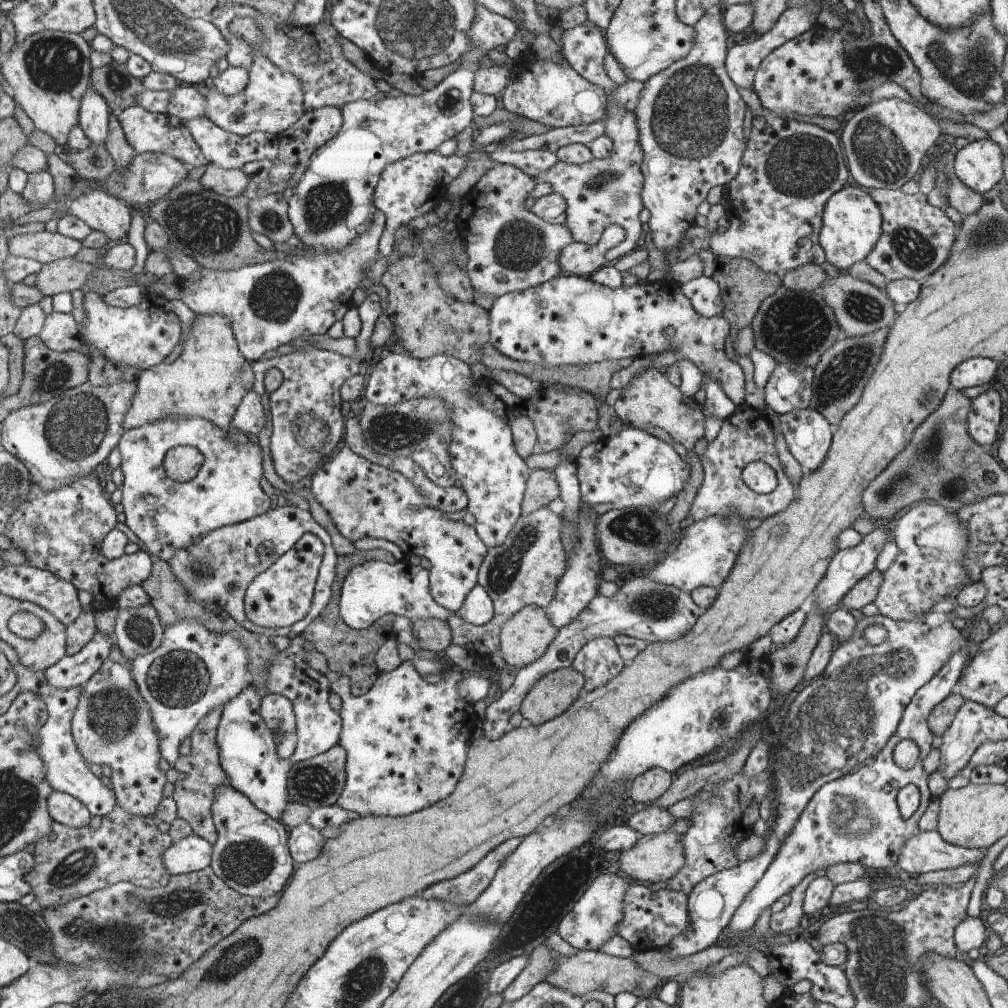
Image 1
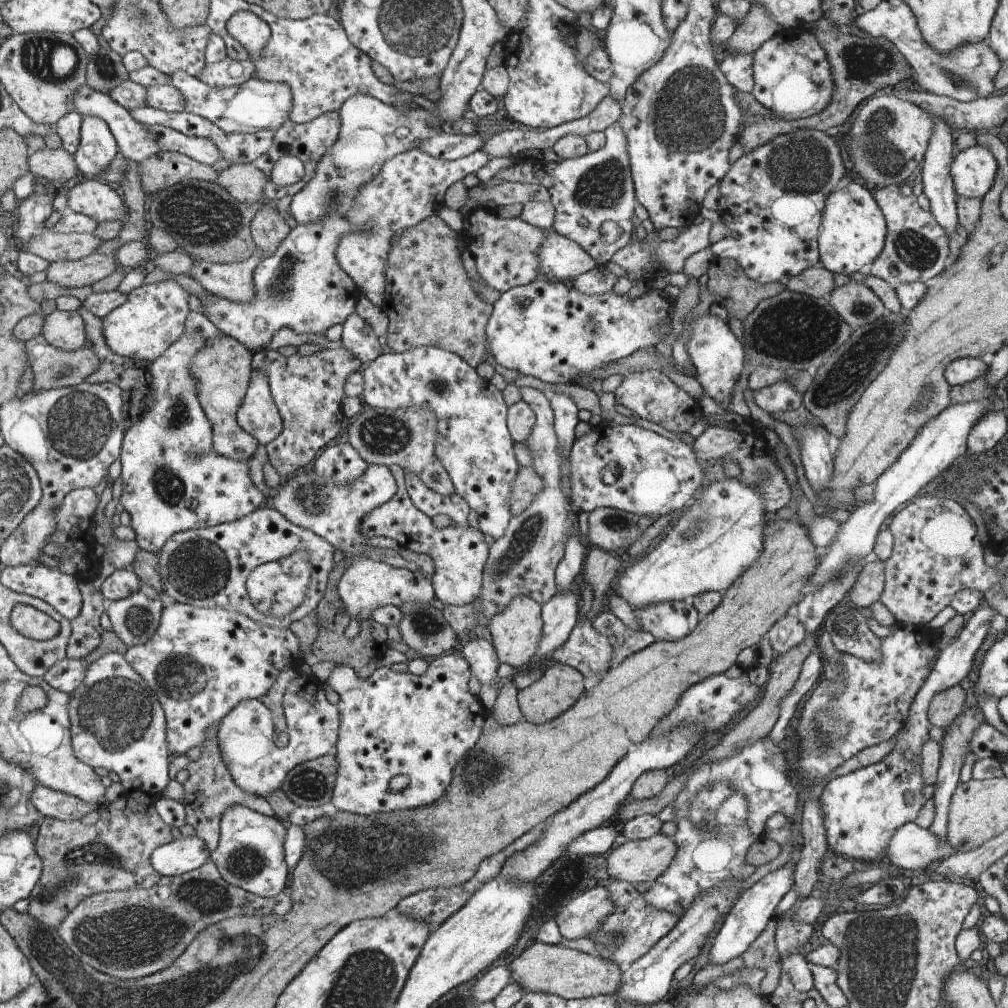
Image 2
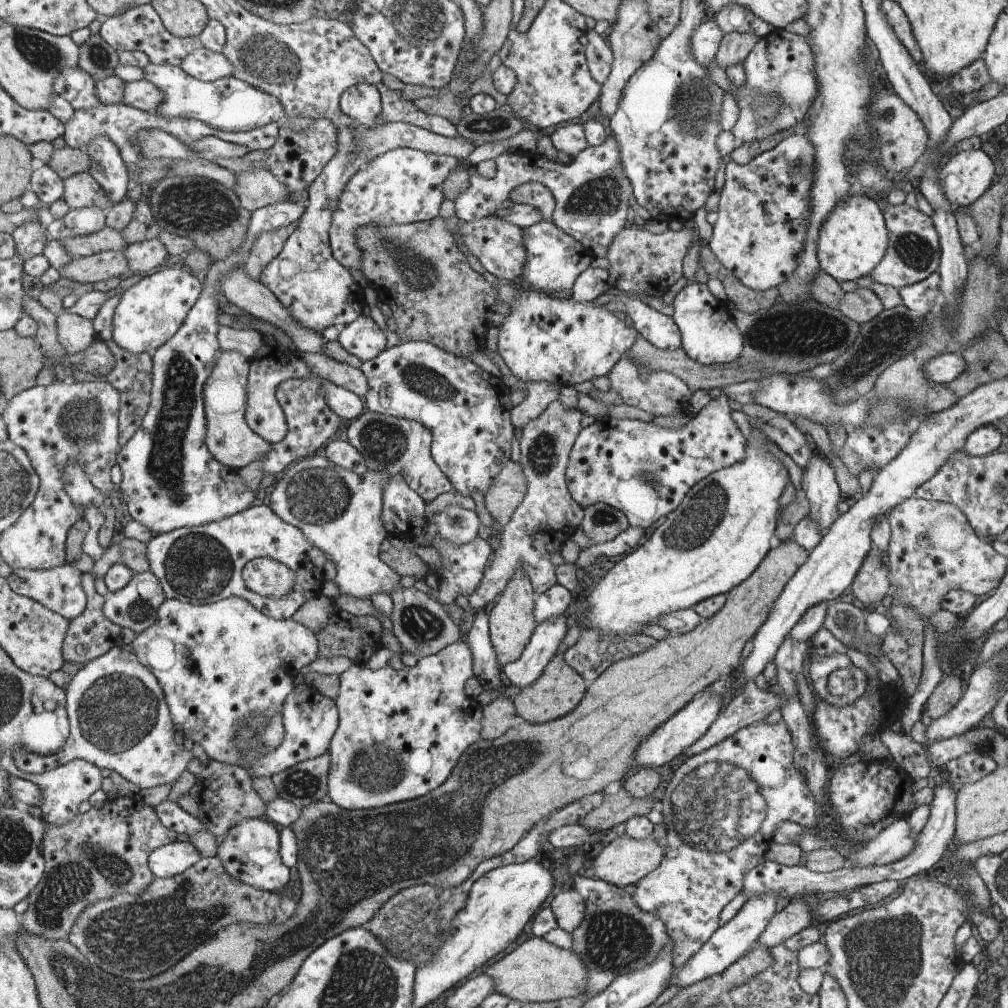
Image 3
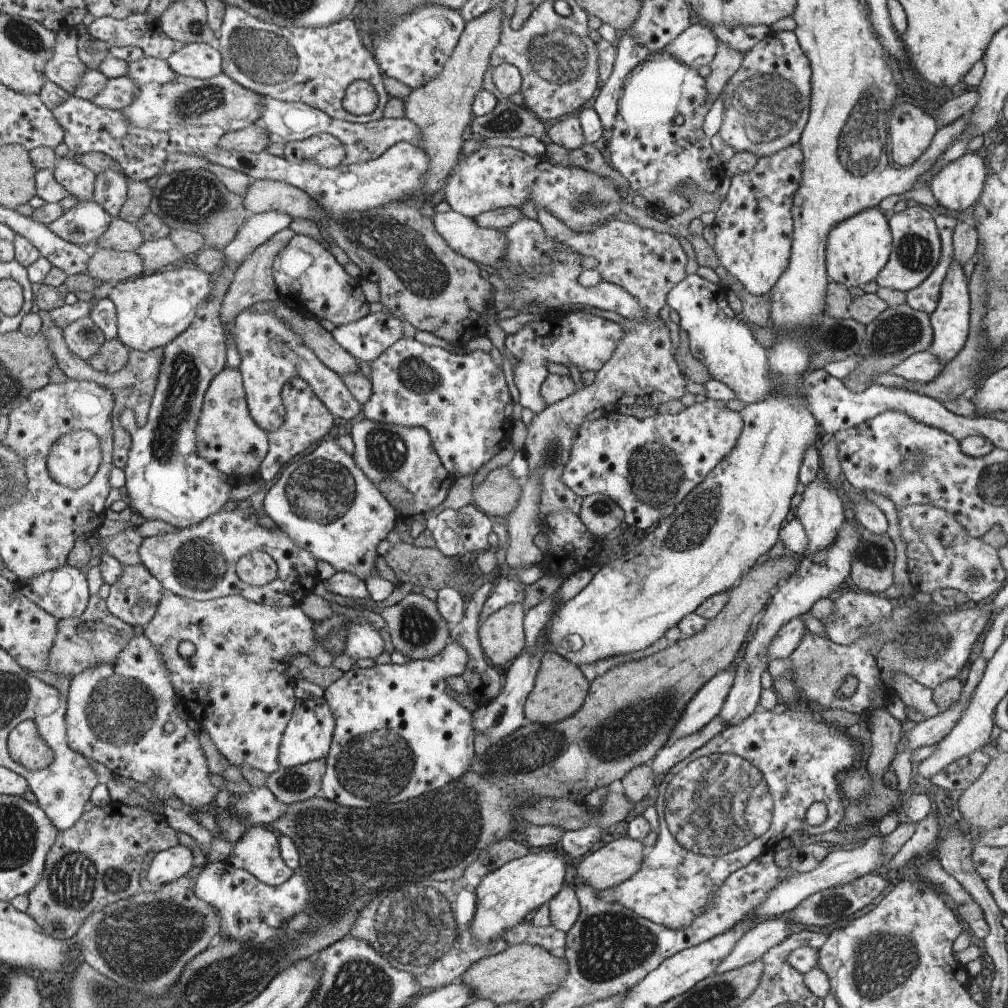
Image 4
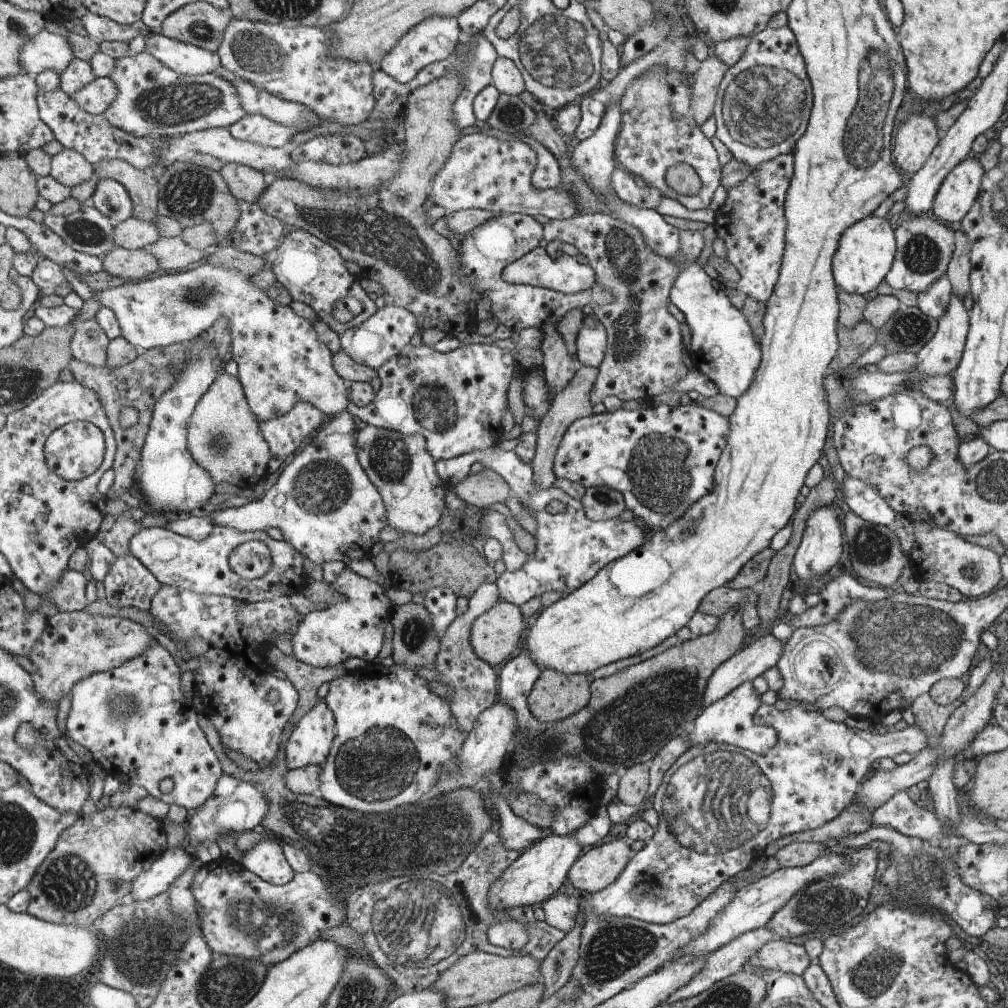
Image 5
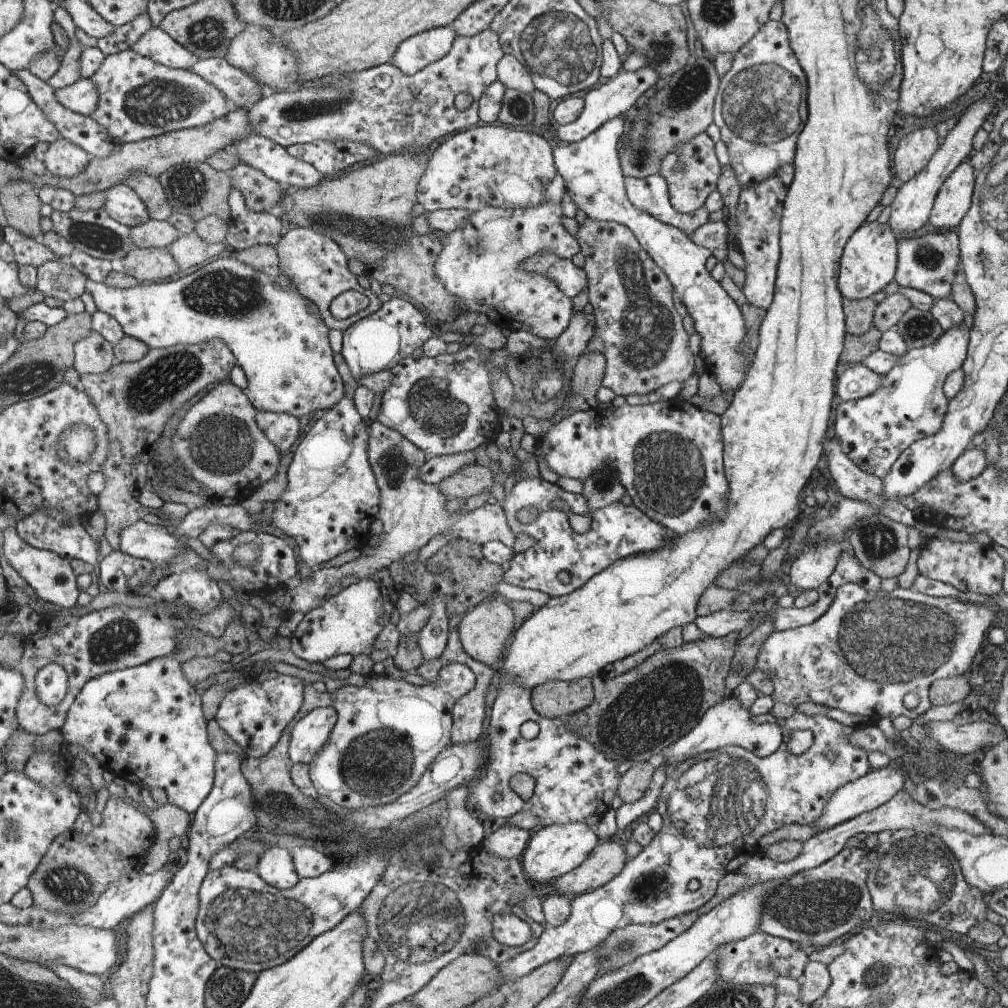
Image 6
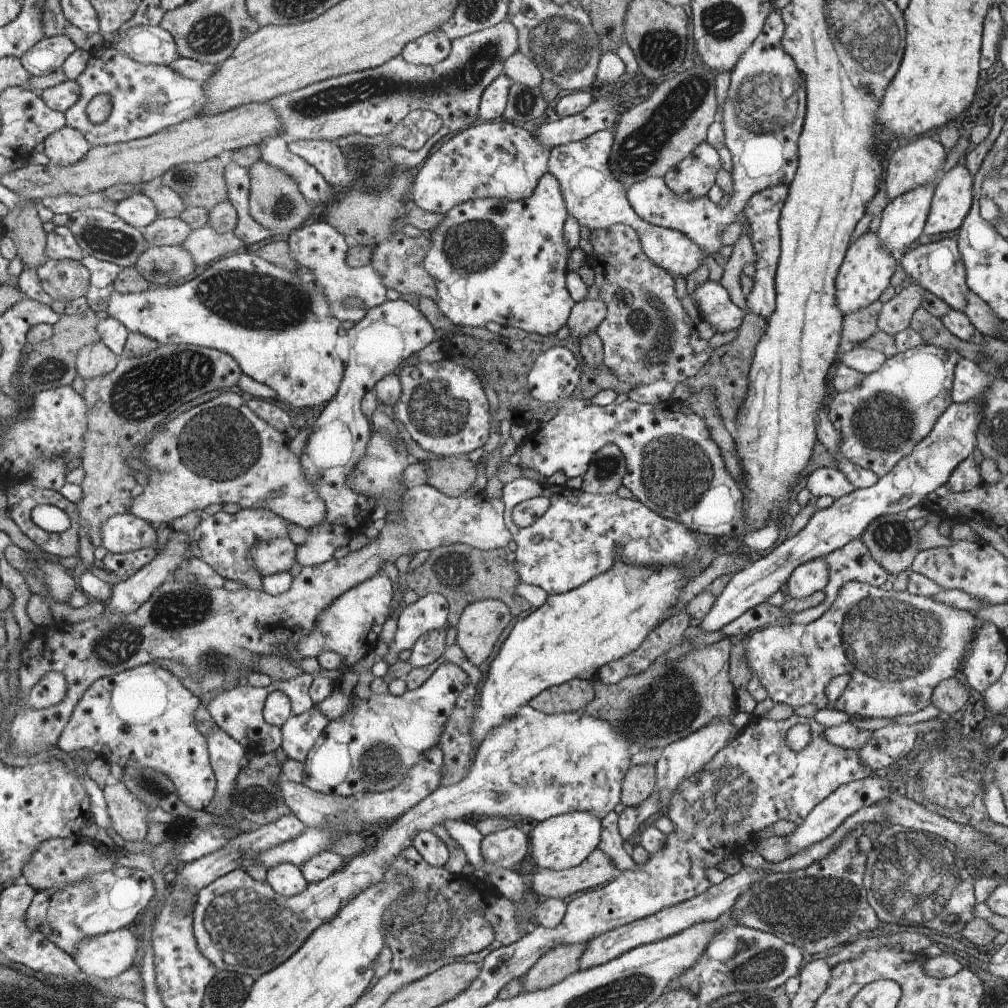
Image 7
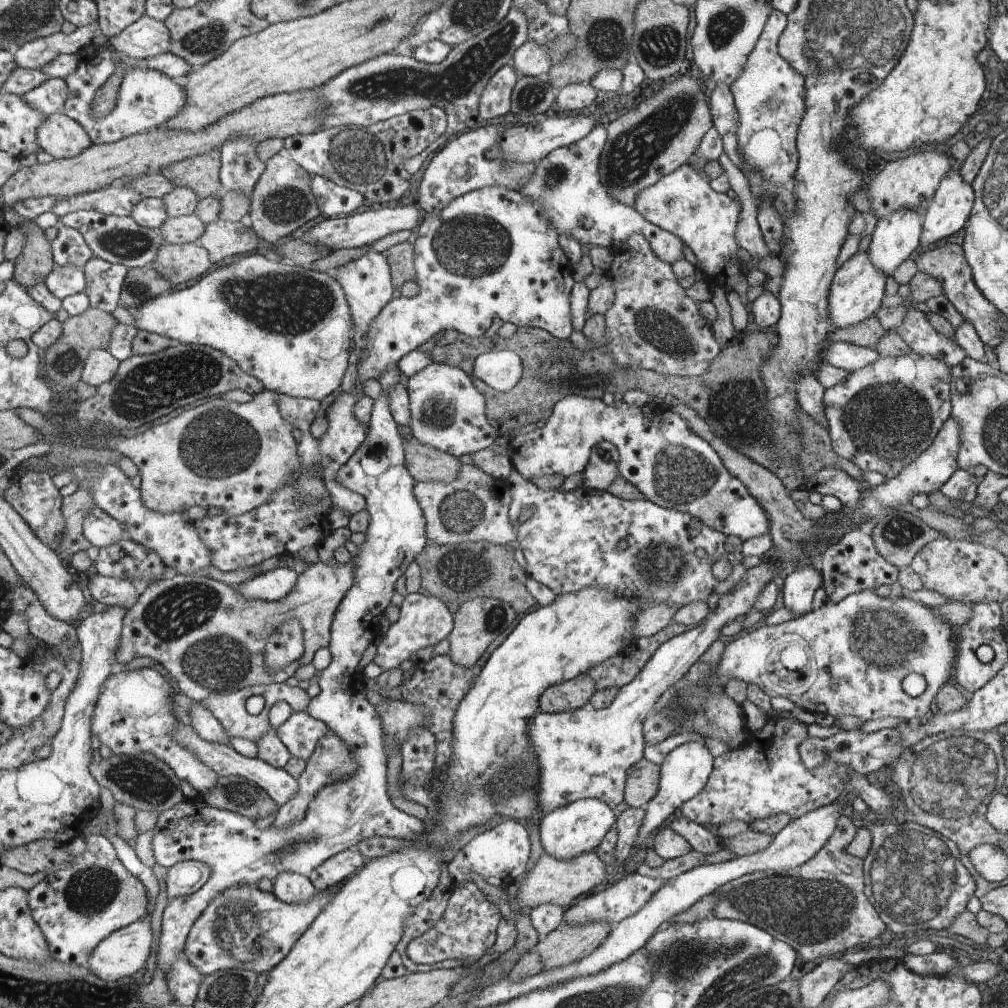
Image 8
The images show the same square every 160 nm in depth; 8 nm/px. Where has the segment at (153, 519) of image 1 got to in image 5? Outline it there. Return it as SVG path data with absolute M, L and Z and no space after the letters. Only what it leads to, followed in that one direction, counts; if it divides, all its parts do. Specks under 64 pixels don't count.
M206 333L188 341L188 366L183 376L176 381L157 403L151 420L147 444L143 447L142 458L137 468L140 492L146 509L153 512L165 510L200 514L206 500L214 494L215 480L202 466L195 462L187 447L188 420L192 416L200 396L211 389L218 376L218 350L206 340Z

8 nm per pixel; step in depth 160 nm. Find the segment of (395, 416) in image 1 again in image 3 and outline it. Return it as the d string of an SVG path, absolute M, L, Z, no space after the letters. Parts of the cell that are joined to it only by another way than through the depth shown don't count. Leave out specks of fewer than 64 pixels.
M366 410L348 426L346 434L348 442L366 459L367 472L376 474L386 471L390 476L401 473L412 490L415 490L426 504L442 493L454 491L450 479L432 458L431 445L434 435L423 423Z

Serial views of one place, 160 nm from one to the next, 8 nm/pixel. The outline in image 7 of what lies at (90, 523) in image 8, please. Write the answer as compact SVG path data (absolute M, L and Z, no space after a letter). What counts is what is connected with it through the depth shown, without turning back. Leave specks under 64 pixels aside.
M130 512L108 518L100 534L108 552L135 552L146 546L158 550L156 527Z

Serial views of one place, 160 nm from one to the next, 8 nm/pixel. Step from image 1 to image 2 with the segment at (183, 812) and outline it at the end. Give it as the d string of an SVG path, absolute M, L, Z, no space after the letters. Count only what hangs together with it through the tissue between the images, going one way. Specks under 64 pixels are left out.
M212 728L208 733L208 742L204 742L201 748L202 754L197 762L188 764L188 772L190 778L183 785L184 800L181 802L186 812L186 823L192 826L199 837L210 852L216 850L220 838L220 824L222 822L222 814L230 806L246 806L250 810L258 811L260 814L275 817L276 814L272 811L270 804L262 796L244 792L240 786L236 786L230 770L226 768L224 760L217 744L217 732Z

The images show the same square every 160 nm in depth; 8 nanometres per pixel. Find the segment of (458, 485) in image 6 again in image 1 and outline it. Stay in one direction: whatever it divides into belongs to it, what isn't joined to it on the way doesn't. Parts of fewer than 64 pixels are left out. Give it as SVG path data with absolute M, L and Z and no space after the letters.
M554 470L531 471L531 476L527 480L526 496L523 498L522 516L533 514L536 510L549 506L550 502L559 498L559 495L559 481Z

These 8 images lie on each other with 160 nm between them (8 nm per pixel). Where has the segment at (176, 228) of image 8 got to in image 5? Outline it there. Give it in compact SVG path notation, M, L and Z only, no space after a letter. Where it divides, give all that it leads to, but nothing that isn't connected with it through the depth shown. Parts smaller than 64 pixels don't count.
M135 217L114 227L114 244L126 249L147 249L160 240L160 232L152 221L142 221Z

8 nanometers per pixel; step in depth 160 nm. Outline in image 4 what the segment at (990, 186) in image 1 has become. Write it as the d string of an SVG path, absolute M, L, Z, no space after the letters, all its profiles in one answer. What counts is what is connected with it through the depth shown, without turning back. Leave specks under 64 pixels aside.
M980 152L964 153L960 158L952 161L949 165L943 166L938 174L930 180L929 188L935 196L939 205L944 206L950 212L966 212L971 209L979 199L983 191L983 184L986 177L990 174L987 159Z

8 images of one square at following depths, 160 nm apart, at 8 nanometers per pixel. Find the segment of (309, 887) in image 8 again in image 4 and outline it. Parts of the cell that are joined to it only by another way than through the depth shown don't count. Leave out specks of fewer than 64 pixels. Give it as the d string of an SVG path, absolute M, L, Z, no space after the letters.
M262 825L248 826L233 844L226 861L237 869L247 870L265 885L282 885L294 872L280 858L278 839Z

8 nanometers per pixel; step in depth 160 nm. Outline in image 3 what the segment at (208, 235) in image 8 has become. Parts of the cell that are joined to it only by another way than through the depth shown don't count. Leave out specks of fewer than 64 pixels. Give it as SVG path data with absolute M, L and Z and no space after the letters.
M160 239L129 243L122 252L129 262L127 268L144 276L162 268L170 261L166 247Z

